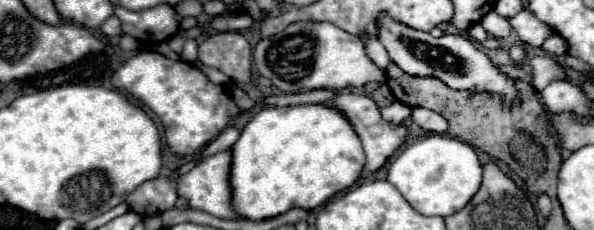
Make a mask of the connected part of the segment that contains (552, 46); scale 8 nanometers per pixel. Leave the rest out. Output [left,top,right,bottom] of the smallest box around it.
[544,35,568,55]

